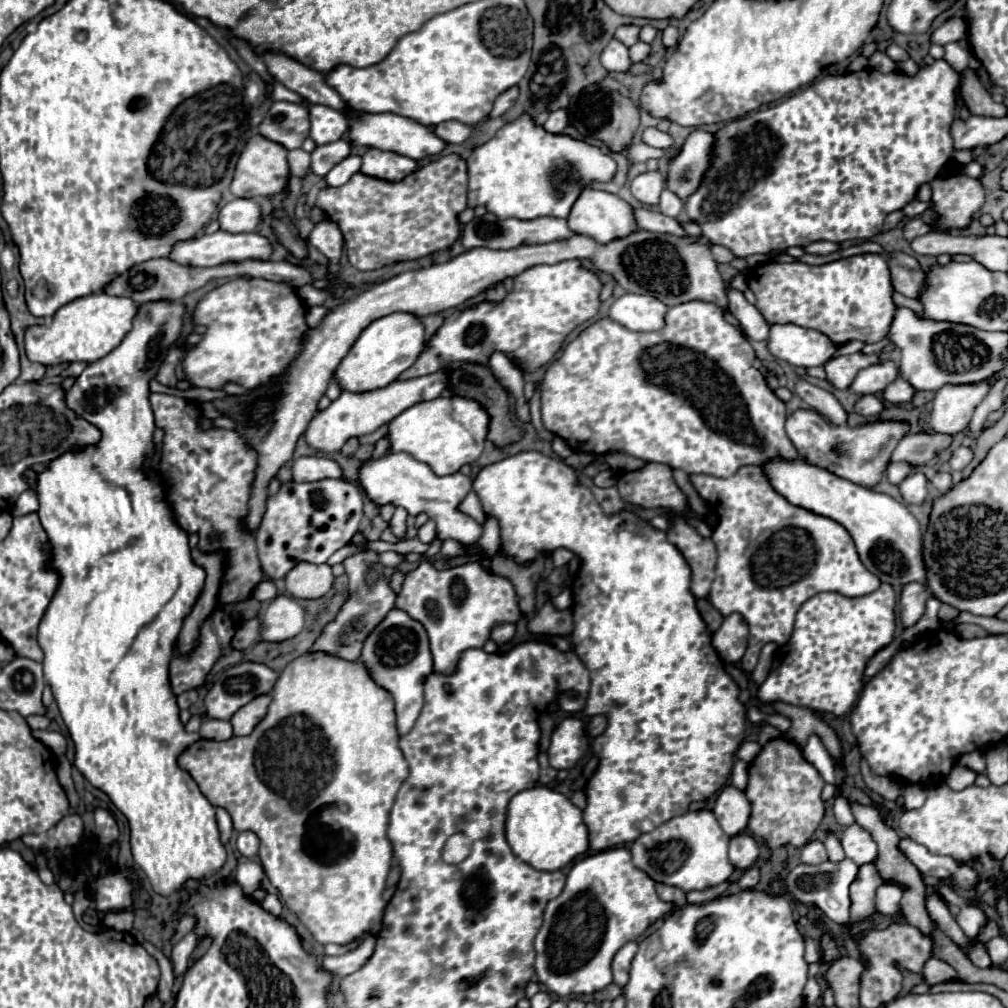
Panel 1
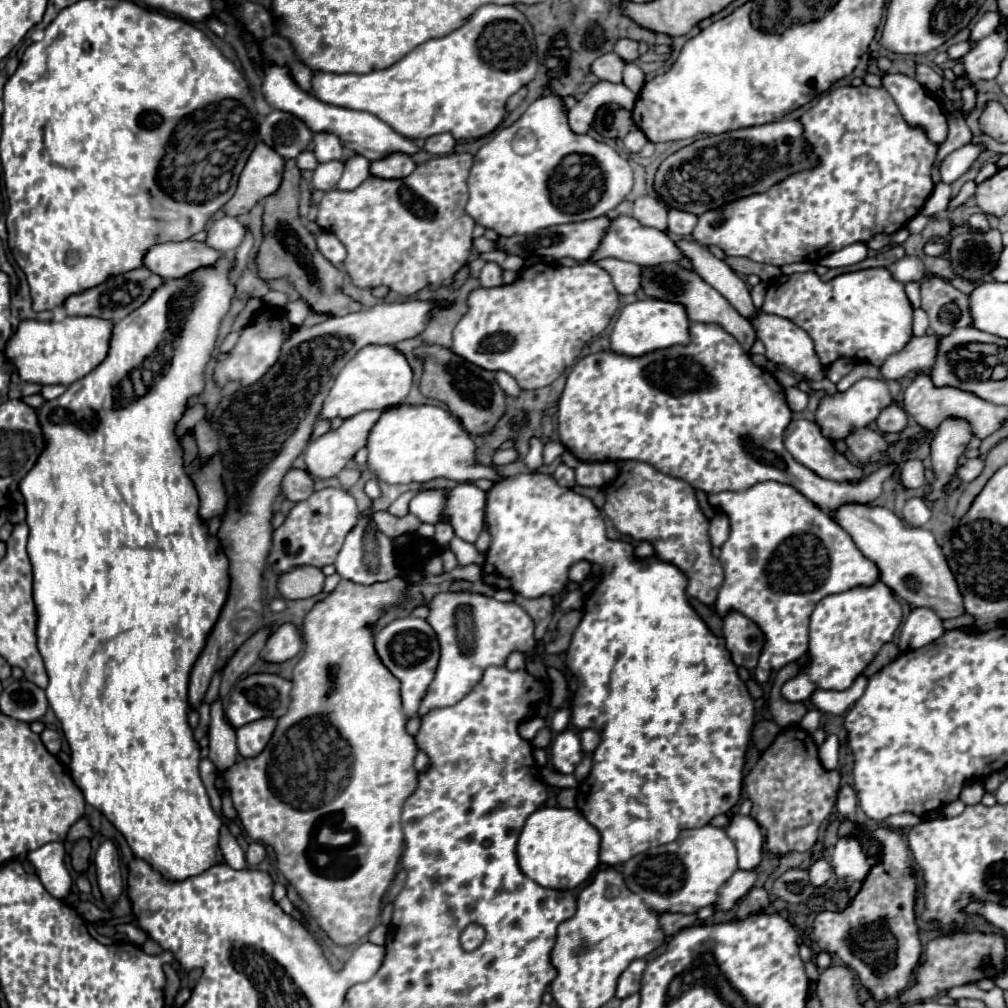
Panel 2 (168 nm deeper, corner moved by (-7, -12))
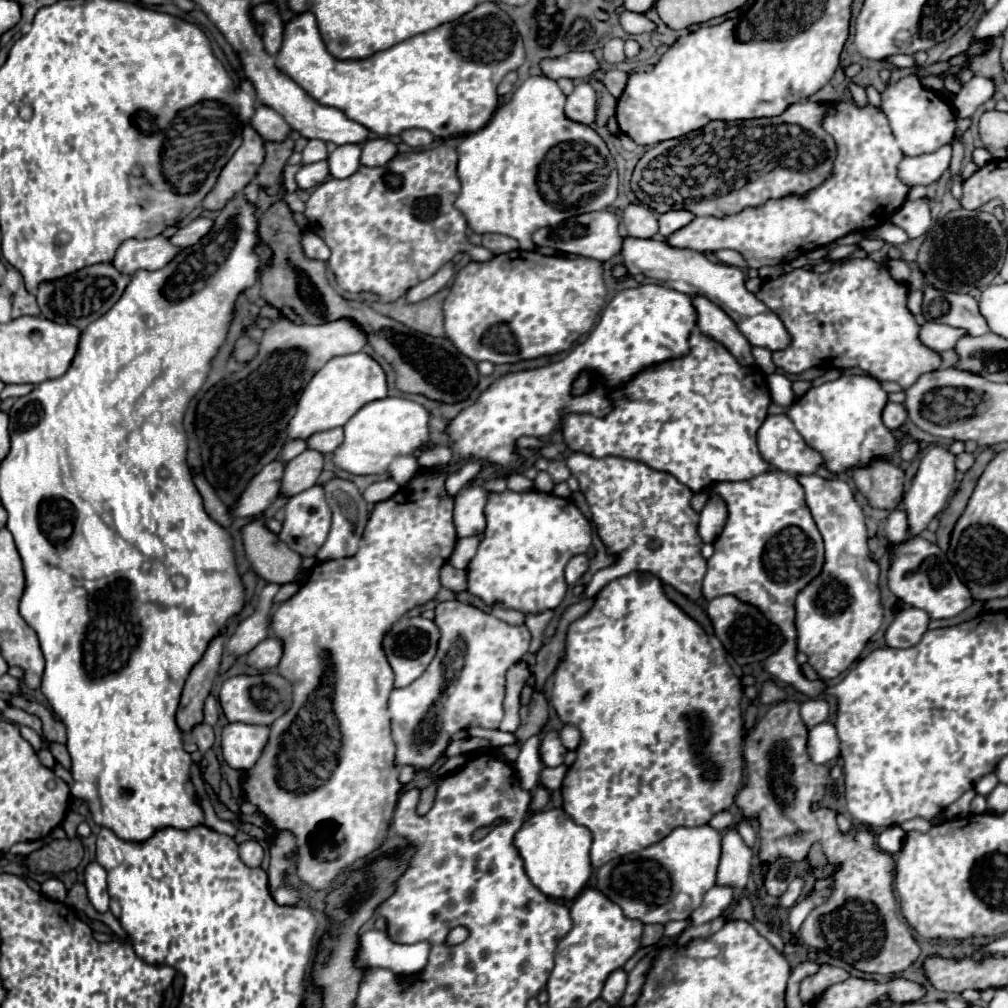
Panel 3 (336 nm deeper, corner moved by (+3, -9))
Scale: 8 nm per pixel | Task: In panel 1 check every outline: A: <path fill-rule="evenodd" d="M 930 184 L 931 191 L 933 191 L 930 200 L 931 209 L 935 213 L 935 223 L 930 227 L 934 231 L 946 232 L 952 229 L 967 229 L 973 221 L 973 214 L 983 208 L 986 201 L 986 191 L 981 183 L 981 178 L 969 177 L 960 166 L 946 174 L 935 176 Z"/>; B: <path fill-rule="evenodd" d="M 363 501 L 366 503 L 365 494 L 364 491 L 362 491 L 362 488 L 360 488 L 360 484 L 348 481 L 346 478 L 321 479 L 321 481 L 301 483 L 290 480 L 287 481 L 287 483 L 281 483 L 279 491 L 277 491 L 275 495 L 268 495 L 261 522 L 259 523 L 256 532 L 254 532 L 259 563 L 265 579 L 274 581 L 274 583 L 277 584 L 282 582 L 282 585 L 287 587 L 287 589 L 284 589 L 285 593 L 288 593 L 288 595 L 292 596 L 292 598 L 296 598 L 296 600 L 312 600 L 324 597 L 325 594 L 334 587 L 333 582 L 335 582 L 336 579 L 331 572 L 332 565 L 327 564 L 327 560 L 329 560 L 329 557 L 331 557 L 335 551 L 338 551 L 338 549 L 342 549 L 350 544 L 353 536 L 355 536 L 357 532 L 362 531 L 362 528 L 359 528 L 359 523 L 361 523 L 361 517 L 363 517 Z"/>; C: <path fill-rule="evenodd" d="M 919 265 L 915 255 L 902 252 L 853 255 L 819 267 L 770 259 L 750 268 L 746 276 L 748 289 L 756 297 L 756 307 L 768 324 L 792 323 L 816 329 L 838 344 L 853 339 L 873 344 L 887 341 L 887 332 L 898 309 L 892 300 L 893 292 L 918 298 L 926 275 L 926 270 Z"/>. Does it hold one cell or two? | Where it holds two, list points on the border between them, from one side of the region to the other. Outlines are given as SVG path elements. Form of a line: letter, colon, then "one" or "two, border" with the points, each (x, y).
A: one
B: two, border (326, 562), (298, 562), (284, 576), (282, 581)
C: two, border (887, 255), (889, 280), (894, 290)

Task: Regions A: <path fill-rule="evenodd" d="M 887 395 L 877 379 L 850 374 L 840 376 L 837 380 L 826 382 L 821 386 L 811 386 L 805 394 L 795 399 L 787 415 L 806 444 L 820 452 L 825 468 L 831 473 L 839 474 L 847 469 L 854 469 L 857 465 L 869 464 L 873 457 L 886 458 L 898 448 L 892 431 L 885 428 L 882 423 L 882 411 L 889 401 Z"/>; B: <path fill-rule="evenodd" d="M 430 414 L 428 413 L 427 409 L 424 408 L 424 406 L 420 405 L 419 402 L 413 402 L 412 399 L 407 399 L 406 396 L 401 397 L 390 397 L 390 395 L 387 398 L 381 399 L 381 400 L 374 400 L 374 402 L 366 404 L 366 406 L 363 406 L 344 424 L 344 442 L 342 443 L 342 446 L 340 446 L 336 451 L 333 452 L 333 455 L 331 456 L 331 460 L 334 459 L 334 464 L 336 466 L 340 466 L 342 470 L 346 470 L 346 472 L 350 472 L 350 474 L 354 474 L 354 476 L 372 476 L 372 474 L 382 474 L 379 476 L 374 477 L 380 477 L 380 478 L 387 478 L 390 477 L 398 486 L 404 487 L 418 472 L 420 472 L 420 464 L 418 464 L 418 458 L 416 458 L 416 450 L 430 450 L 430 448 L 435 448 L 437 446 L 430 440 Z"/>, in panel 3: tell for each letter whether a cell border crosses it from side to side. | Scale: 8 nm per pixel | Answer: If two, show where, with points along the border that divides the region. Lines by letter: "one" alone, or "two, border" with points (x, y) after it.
A: one
B: one

